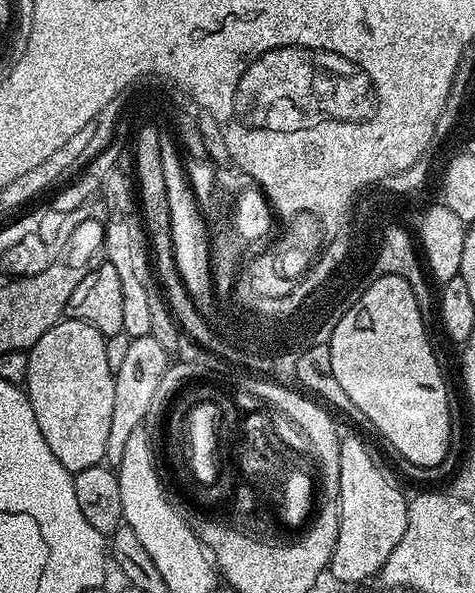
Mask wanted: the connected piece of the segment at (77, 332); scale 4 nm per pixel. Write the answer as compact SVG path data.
M62 318L28 349L27 378L23 388L31 402L31 410L35 410L35 422L43 434L43 442L51 446L51 454L55 454L57 461L72 473L87 470L87 466L105 460L107 434L111 434L111 410L115 410L115 373L107 366L105 342L106 337L95 330L95 326Z

